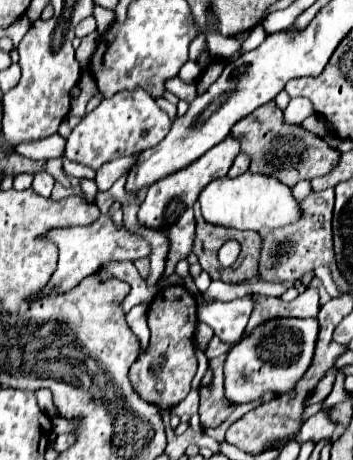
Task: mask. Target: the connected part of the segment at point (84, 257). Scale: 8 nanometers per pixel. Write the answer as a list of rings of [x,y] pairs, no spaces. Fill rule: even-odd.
[[[109,214],[99,216],[97,222],[89,226],[75,226],[75,228],[65,228],[65,230],[51,230],[47,234],[47,240],[55,242],[59,246],[59,264],[55,274],[51,276],[47,284],[47,294],[53,292],[67,292],[69,288],[77,286],[85,276],[91,276],[99,270],[99,266],[109,264],[109,262],[119,262],[119,260],[137,260],[137,258],[147,258],[151,248],[149,242],[143,240],[141,236],[129,234],[125,226],[115,226]]]

